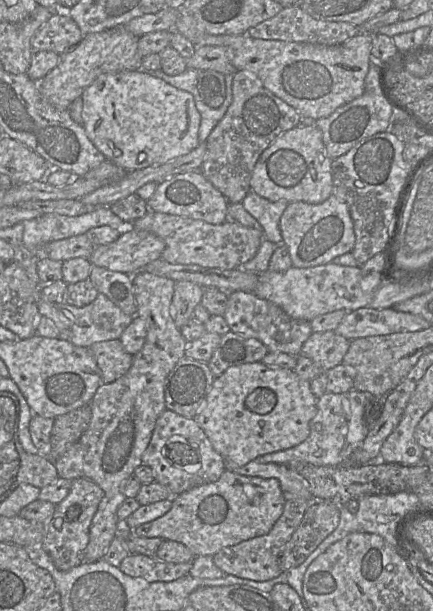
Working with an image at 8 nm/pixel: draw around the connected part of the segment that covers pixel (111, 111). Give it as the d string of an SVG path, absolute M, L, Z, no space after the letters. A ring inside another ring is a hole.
M143 69L102 74L84 89L81 97L88 138L106 160L127 172L165 164L200 144L201 116L193 95Z

